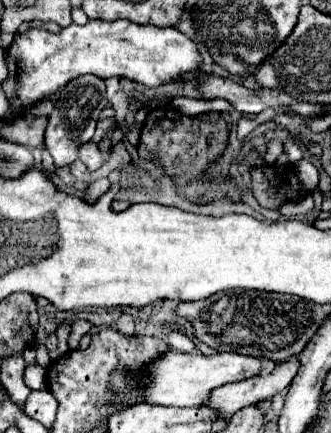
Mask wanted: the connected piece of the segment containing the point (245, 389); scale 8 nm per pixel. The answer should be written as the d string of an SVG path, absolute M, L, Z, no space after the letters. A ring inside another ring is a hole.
M292 357L290 361L280 363L268 375L256 375L244 381L222 385L210 395L208 405L218 407L218 413L222 413L222 417L232 417L242 407L256 405L258 401L270 401L276 393L284 391L292 383L298 367L300 361Z

